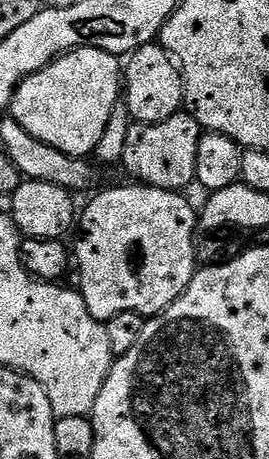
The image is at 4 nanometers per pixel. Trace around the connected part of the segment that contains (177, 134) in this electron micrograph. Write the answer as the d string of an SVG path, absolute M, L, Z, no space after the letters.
M176 113L171 119L163 119L154 125L133 123L129 126L127 143L123 143L120 164L130 173L134 182L156 189L185 191L196 182L195 155L199 155L201 124L188 113Z

